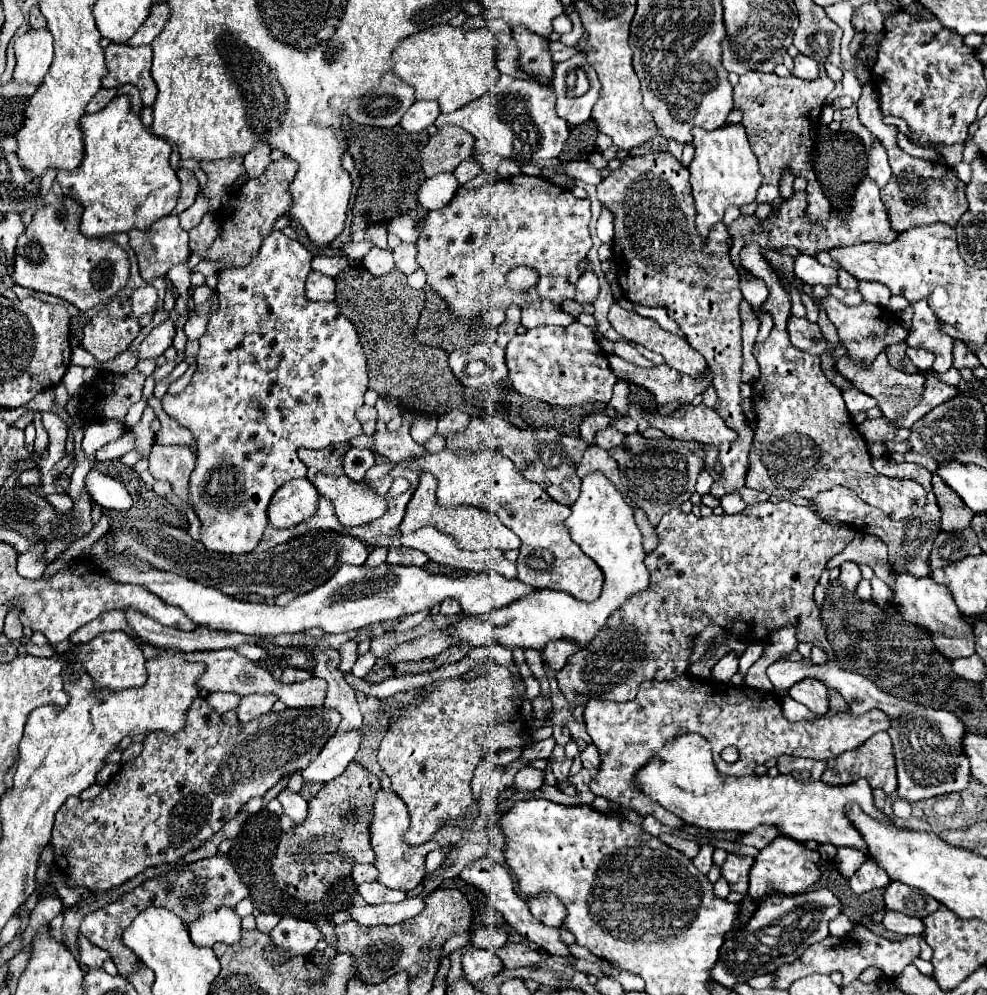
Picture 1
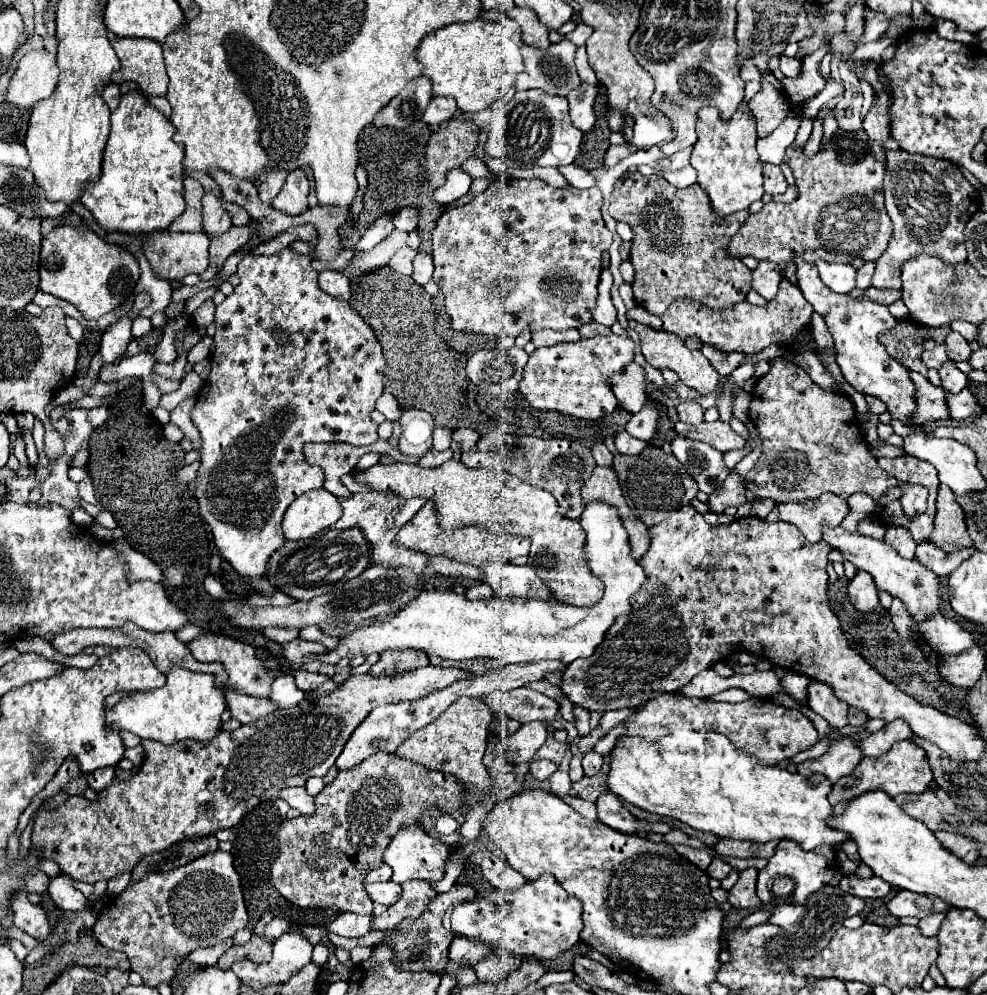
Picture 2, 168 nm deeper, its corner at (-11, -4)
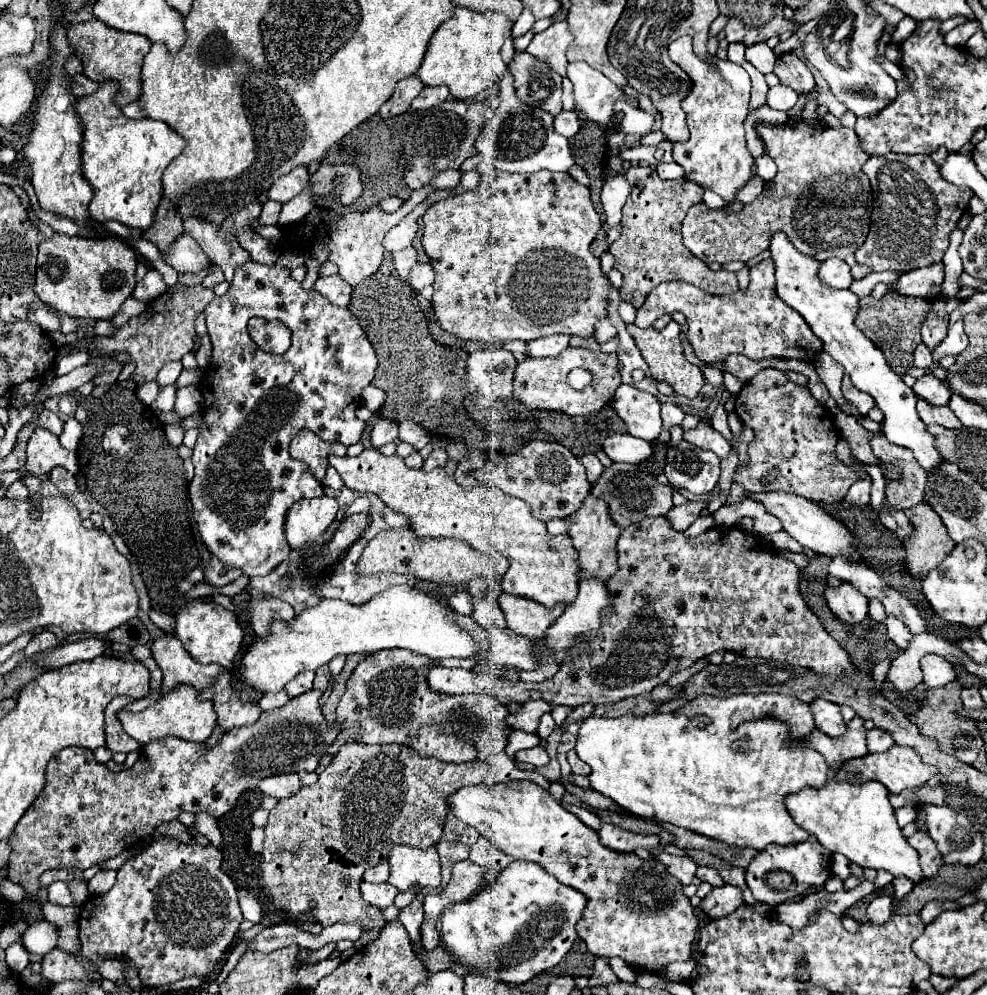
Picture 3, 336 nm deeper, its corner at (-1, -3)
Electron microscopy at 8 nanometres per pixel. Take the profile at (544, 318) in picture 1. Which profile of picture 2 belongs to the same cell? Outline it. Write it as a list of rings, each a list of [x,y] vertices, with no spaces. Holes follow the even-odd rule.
[[[541,329],[533,333],[533,343],[535,347],[545,347],[545,345],[555,345],[555,343],[567,343],[567,341],[577,341],[581,335],[577,329],[567,329],[567,331],[555,331],[555,329]]]

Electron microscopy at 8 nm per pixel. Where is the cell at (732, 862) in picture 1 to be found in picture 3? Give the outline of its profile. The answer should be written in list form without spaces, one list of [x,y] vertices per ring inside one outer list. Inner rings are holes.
[[[725,884],[721,888],[713,888],[699,904],[699,908],[711,918],[725,918],[729,914],[733,914],[735,908],[739,908],[743,904],[743,894],[737,886]]]

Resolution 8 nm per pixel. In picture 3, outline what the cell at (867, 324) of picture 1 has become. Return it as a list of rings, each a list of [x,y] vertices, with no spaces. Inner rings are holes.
[[[777,232],[771,236],[771,246],[769,246],[771,258],[775,262],[775,284],[777,284],[777,296],[791,306],[795,312],[803,316],[803,320],[809,324],[813,334],[823,342],[823,350],[835,358],[835,362],[843,364],[845,374],[849,374],[851,382],[855,388],[861,392],[867,392],[873,396],[875,404],[879,410],[885,414],[883,420],[883,430],[889,442],[901,444],[913,452],[917,462],[923,466],[923,470],[931,472],[937,468],[937,462],[943,458],[935,444],[933,436],[925,432],[925,424],[921,422],[915,404],[917,396],[915,392],[903,382],[899,374],[895,374],[883,352],[855,326],[855,316],[857,316],[857,302],[859,298],[851,290],[835,290],[819,280],[819,268],[821,262],[815,260],[813,256],[801,254],[783,232]]]

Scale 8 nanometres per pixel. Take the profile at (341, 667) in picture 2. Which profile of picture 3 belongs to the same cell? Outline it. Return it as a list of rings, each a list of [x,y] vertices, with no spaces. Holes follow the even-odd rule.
[[[321,666],[315,674],[315,690],[321,690],[325,692],[327,686],[329,686],[329,678],[331,678],[331,672],[329,672],[329,666]]]

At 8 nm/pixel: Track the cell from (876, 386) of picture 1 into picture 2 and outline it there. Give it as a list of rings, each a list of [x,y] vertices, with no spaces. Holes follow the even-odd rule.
[[[909,371],[909,377],[915,385],[915,413],[911,415],[911,421],[915,425],[923,425],[937,419],[949,419],[945,391],[941,387],[935,387],[927,377],[915,371]]]

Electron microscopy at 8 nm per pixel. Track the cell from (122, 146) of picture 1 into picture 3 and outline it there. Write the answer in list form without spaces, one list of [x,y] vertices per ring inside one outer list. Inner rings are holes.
[[[101,80],[99,88],[83,98],[77,98],[77,116],[85,128],[81,142],[81,172],[91,184],[95,196],[89,204],[89,214],[97,222],[117,220],[125,226],[145,230],[153,224],[155,208],[161,200],[161,176],[171,160],[185,148],[185,140],[165,122],[139,118],[131,120],[113,104],[117,84]]]

